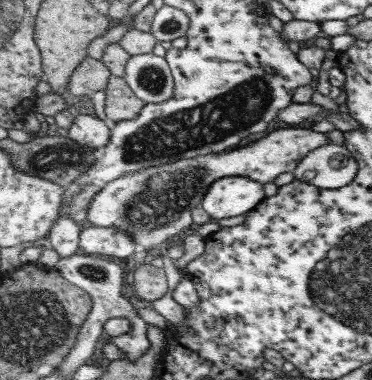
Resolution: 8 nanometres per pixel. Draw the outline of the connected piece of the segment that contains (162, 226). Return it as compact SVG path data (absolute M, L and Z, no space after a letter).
M307 124L290 126L266 133L251 143L246 142L242 147L238 147L238 150L182 158L165 165L154 165L146 169L140 169L140 171L134 171L134 173L126 173L118 180L110 181L110 184L101 185L101 192L98 193L98 196L94 198L93 204L90 205L88 220L96 227L114 226L116 229L126 230L128 234L132 234L132 238L141 247L140 253L142 259L144 259L149 250L160 249L174 236L180 235L182 237L193 225L192 219L190 219L190 212L192 212L192 208L199 206L199 201L204 196L206 190L208 190L208 186L215 180L229 176L242 176L260 184L272 182L278 174L292 172L298 161L302 160L302 157L309 153L310 150L328 143L330 143L330 140L328 140L326 134L310 130L307 128Z

